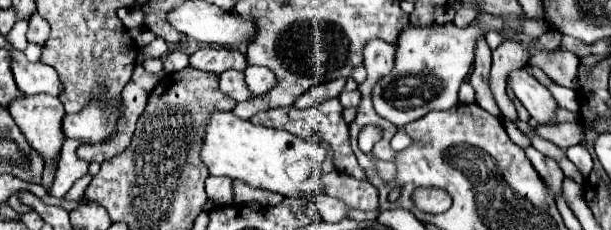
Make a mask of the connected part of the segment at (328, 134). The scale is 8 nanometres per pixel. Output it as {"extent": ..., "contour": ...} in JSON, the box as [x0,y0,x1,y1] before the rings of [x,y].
{"extent":[251,99,365,179],"contour":[[[329,99],[313,109],[295,109],[295,107],[285,107],[285,109],[269,109],[269,111],[261,111],[255,117],[251,117],[251,123],[255,125],[263,125],[263,127],[275,127],[275,129],[285,129],[301,139],[309,139],[313,135],[319,135],[321,141],[329,143],[331,149],[335,151],[335,163],[337,169],[341,169],[341,173],[347,173],[355,179],[365,179],[365,171],[363,167],[357,163],[357,157],[351,149],[349,143],[349,127],[343,119],[343,107],[339,103],[339,99]]]}

